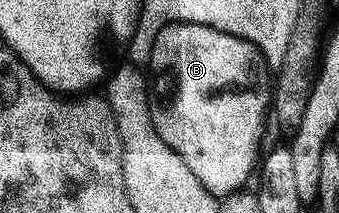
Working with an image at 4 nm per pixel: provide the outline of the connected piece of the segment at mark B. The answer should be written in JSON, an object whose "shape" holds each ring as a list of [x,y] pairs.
{"shape":[[[171,23],[157,33],[149,67],[159,74],[153,79],[151,120],[161,141],[189,165],[193,177],[201,181],[208,195],[224,197],[238,192],[256,170],[261,155],[259,142],[263,139],[263,122],[266,119],[268,122],[269,104],[273,99],[272,84],[267,84],[267,60],[259,48],[241,37],[205,25]]]}

